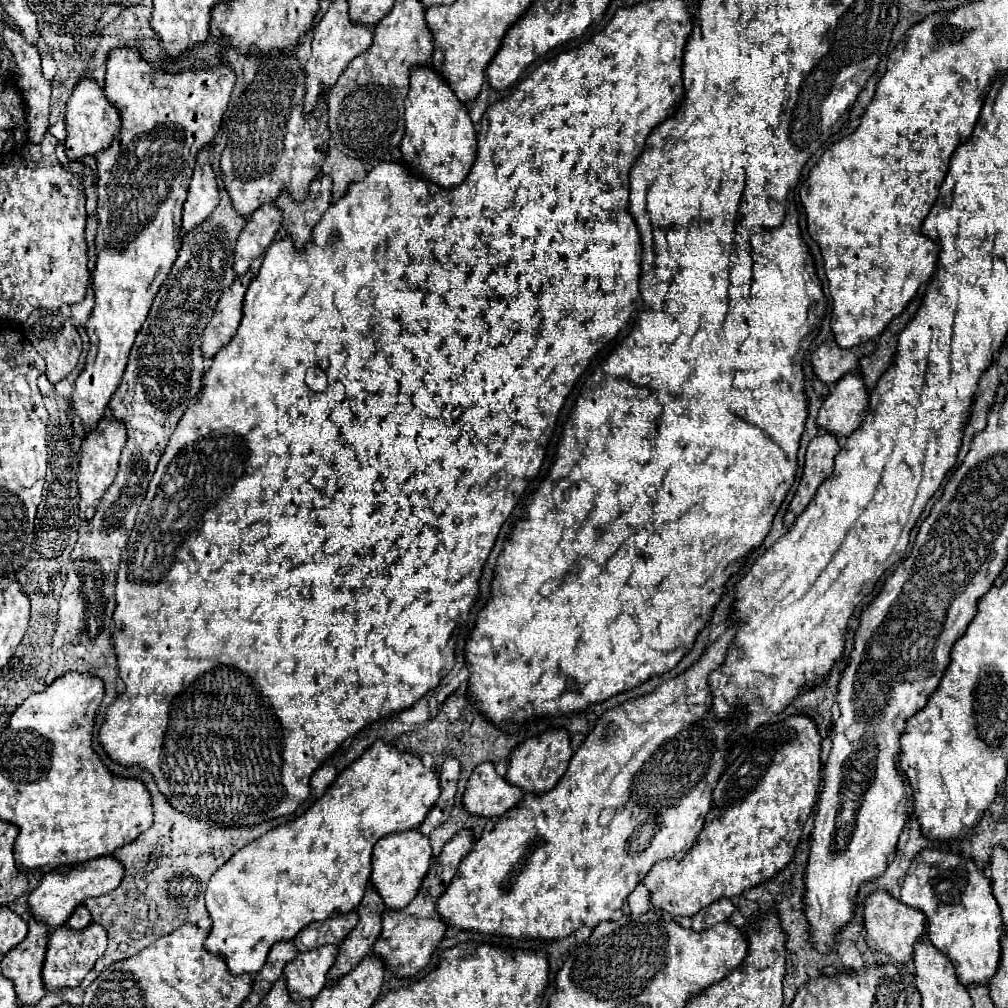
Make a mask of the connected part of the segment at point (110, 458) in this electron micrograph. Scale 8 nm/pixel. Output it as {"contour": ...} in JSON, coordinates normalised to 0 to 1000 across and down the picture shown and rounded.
{"contour":[[[101,415],[97,425],[87,429],[83,438],[81,438],[81,454],[77,462],[77,486],[79,486],[79,514],[81,516],[91,516],[95,502],[103,488],[109,484],[109,480],[115,474],[117,468],[117,454],[123,444],[125,437],[125,425],[117,417],[105,417]]]}

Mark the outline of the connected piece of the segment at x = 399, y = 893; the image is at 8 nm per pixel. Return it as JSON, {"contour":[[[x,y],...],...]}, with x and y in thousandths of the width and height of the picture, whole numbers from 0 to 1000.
{"contour":[[[415,823],[385,827],[371,839],[367,875],[373,881],[373,885],[379,889],[383,903],[399,903],[403,901],[403,897],[411,893],[419,877],[419,871],[425,865],[427,851],[429,851],[427,833],[425,829],[419,829]]]}

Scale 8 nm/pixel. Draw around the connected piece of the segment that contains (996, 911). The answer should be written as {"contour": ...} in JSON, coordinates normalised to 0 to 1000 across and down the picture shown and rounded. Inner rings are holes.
{"contour":[[[929,841],[913,843],[897,869],[893,893],[919,907],[923,935],[940,946],[956,978],[962,974],[978,974],[986,968],[992,954],[996,917],[990,895],[984,889],[982,871],[964,853]]]}

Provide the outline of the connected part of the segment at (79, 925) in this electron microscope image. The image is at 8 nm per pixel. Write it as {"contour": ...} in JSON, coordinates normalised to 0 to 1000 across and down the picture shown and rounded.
{"contour":[[[77,899],[77,901],[73,903],[73,907],[69,909],[69,913],[65,915],[65,919],[71,921],[71,923],[81,923],[81,921],[85,921],[89,915],[91,915],[91,909],[89,909],[87,901],[85,901],[85,899]]]}

